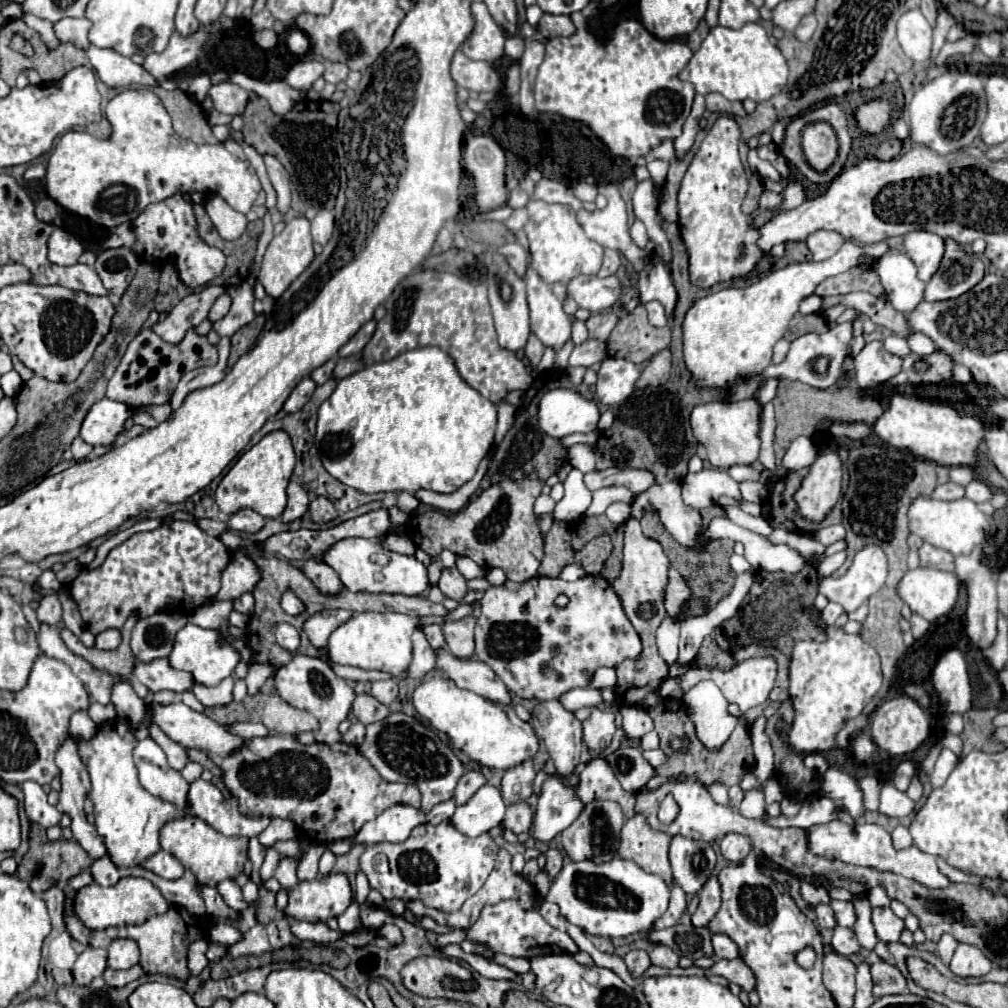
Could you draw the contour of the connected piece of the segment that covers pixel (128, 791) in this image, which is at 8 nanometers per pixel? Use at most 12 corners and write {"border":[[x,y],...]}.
{"border":[[129,721],[81,739],[95,829],[119,867],[143,865],[183,811],[147,793]]}

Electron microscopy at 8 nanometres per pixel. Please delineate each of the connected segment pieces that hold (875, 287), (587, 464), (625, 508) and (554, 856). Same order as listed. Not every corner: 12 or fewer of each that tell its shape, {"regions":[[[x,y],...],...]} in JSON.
{"regions":[[[861,267],[823,279],[815,295],[869,291],[885,297],[873,269]],[[573,445],[569,463],[581,473],[595,469],[595,447]],[[611,503],[605,515],[613,523],[625,523],[631,517],[631,505]],[[557,849],[545,851],[547,873],[555,879],[563,867],[563,857]]]}

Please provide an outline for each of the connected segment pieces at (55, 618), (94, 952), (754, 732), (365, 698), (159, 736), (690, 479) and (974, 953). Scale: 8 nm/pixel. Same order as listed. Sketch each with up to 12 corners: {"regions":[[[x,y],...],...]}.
{"regions":[[[55,593],[41,599],[37,607],[39,623],[57,627],[61,603]],[[87,947],[71,973],[77,985],[91,985],[107,967],[107,949]],[[765,717],[751,729],[755,751],[753,773],[767,781],[773,767],[773,749],[765,735]],[[355,695],[351,713],[365,725],[389,709],[371,695]],[[149,723],[149,735],[167,753],[173,769],[183,769],[187,751],[171,741],[155,723]],[[707,467],[681,481],[685,505],[717,503],[721,495],[739,501],[745,513],[761,505],[741,497],[739,483],[725,469]],[[959,943],[949,967],[957,977],[987,975],[993,965]]]}

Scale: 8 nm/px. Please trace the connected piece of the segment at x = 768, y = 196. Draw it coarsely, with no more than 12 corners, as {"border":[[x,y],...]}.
{"border":[[763,191],[759,211],[777,207],[783,197]]}

